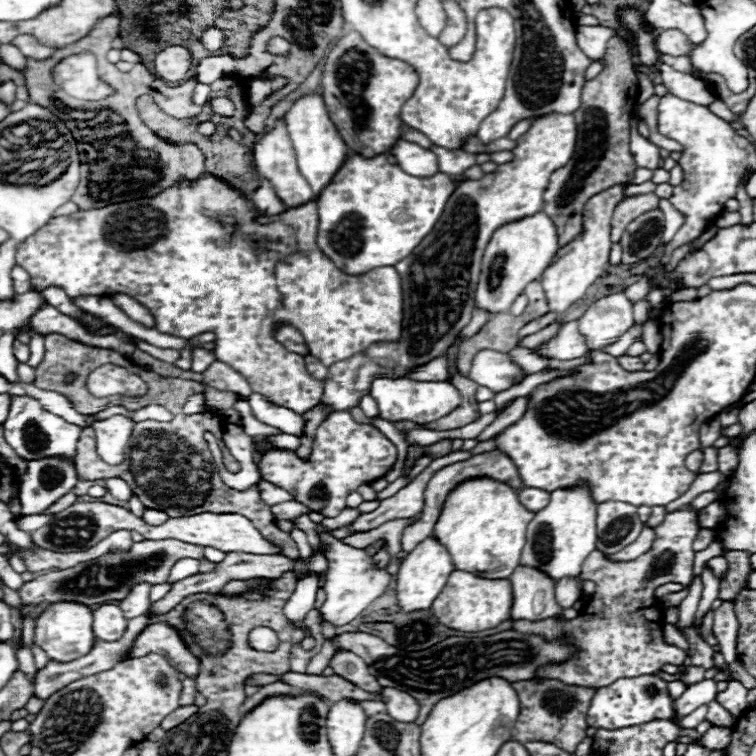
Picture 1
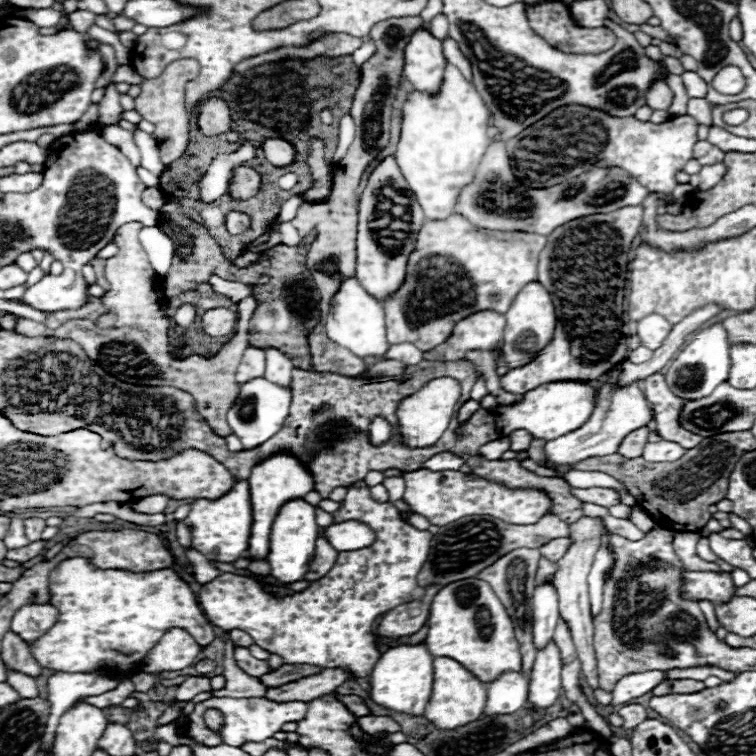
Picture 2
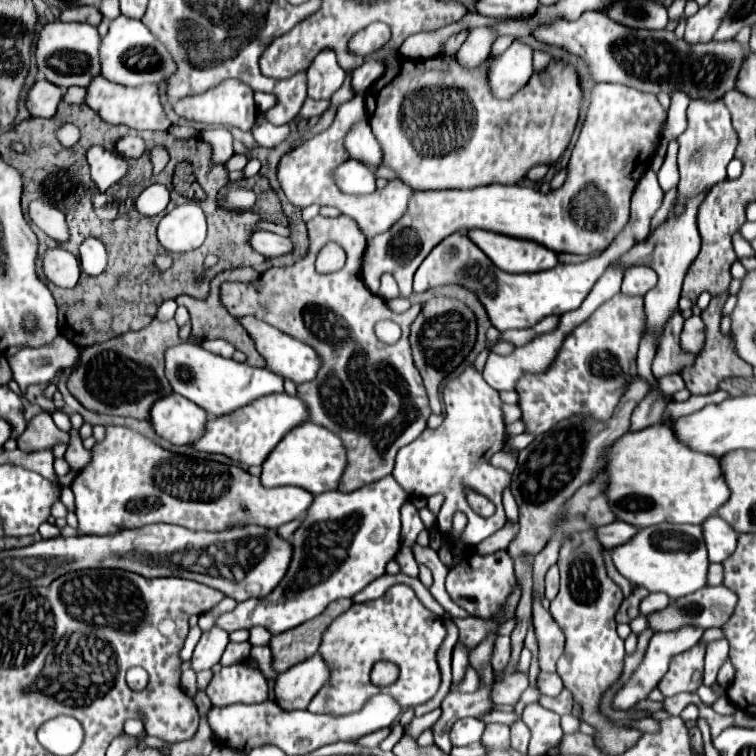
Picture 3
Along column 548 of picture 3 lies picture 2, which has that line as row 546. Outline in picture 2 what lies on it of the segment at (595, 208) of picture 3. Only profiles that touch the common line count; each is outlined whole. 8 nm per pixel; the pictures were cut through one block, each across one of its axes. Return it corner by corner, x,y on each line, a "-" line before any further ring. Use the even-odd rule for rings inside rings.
236,480
232,492
220,496
220,500
194,500
192,510
184,524
192,530
192,548
202,552
212,562
234,562
248,550
252,528
252,502
250,486
246,480

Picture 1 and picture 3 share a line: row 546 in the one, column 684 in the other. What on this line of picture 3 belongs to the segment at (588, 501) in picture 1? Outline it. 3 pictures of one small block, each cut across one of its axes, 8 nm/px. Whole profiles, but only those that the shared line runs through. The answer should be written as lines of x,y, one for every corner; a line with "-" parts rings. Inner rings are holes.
656,524
642,528
630,538
630,544
612,548
612,562
632,584
644,586
648,592
664,592
672,600
704,588
710,564
702,528
692,524

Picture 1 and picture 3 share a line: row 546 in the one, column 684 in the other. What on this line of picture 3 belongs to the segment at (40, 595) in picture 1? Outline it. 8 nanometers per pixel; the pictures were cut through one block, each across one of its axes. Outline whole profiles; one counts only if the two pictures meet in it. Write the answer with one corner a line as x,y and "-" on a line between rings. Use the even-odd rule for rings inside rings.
692,100
688,106
688,128
678,136
678,168
680,182
678,190
682,196
678,200
686,200
686,196
694,196
694,192
708,192
714,184
724,180
726,166
734,158
736,150
736,132
730,124
730,112
722,100

